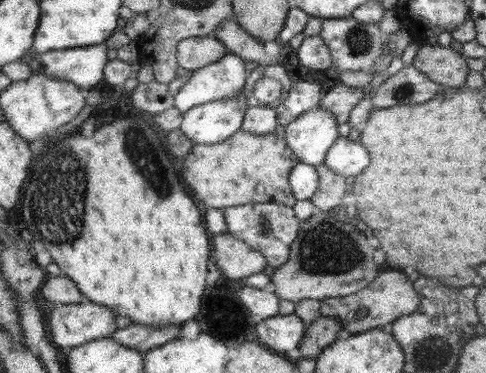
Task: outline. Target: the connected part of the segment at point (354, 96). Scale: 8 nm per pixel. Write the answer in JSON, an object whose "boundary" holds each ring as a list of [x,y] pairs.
{"boundary":[[[343,84],[333,85],[318,102],[318,108],[331,113],[336,124],[345,124],[349,111],[368,93],[370,84],[361,89],[346,87]]]}

